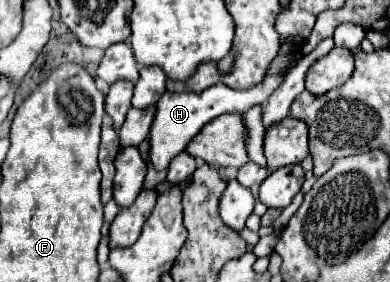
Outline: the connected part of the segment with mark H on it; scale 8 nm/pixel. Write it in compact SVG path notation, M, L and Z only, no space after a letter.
M295 53L295 57L291 59L291 63L287 65L285 71L281 71L279 75L265 75L265 79L259 85L251 87L249 91L235 91L235 89L227 87L225 83L217 83L201 93L193 93L193 91L169 93L167 91L157 103L157 113L155 113L155 119L151 125L151 133L149 133L149 161L151 161L151 165L157 171L167 169L171 159L177 157L179 153L183 153L187 143L199 133L199 129L203 129L203 125L213 121L215 117L225 115L225 113L241 113L243 115L243 113L247 113L249 107L263 105L269 99L269 95L283 83L285 75L299 63L299 59L301 59L301 55Z

